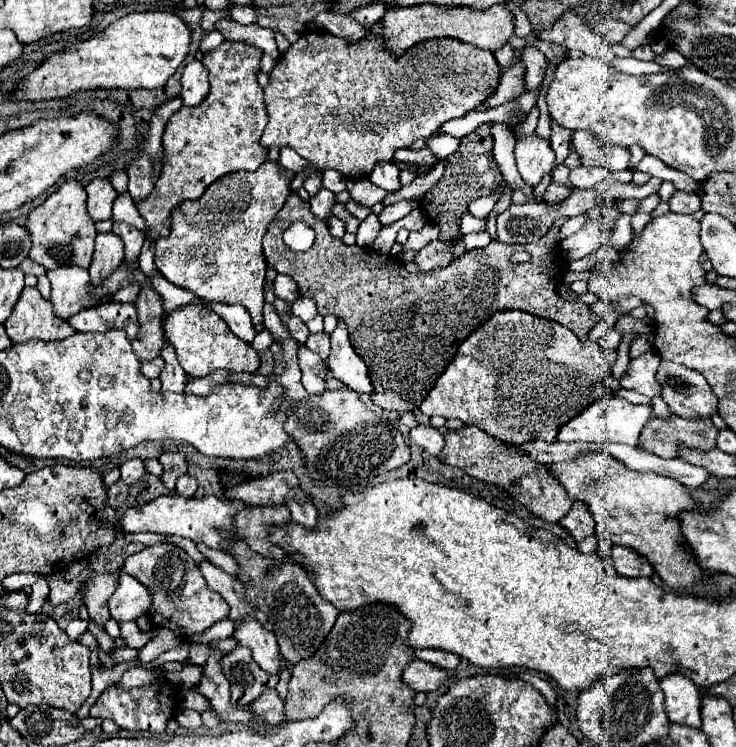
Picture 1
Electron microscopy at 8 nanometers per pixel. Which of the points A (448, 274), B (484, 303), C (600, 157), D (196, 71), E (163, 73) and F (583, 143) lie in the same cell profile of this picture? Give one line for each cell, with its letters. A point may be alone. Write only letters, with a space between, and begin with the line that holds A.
A B
C F
D
E

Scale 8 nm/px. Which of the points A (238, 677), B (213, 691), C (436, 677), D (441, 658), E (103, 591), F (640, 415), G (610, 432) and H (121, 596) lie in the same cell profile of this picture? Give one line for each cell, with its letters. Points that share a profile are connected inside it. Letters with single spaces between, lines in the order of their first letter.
A
B
C
D
E
F G
H

